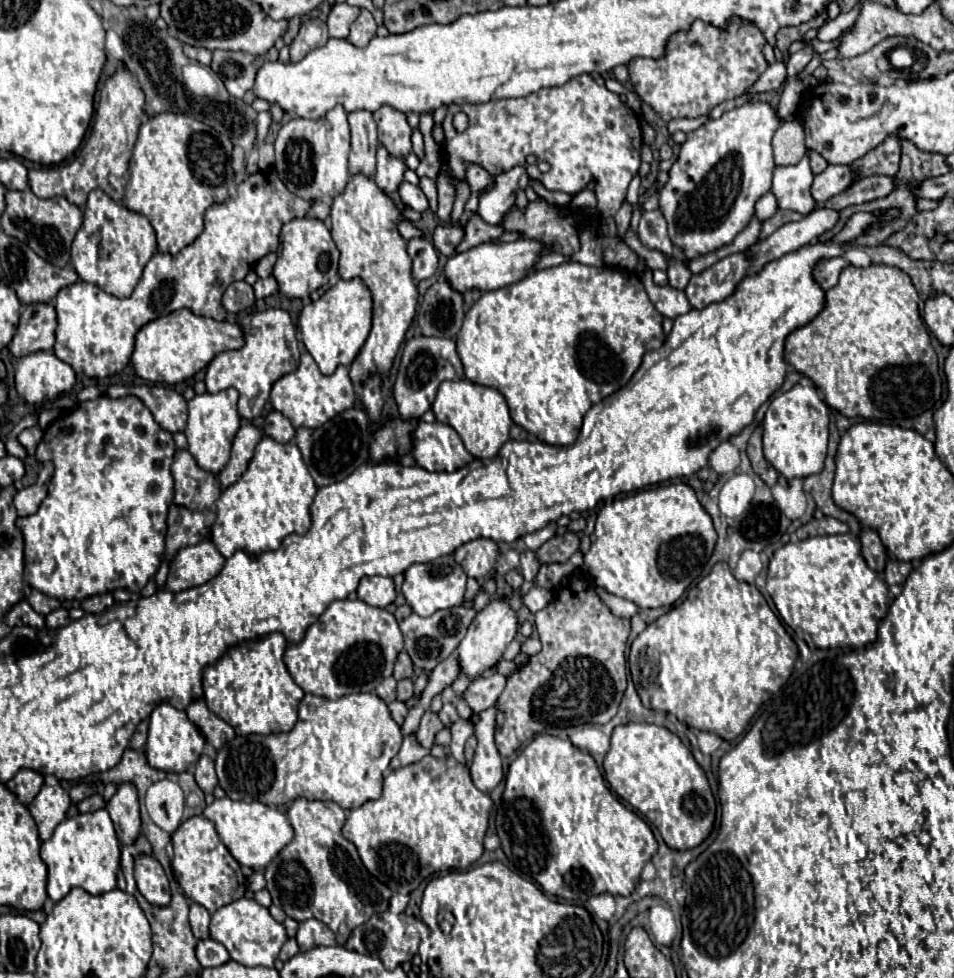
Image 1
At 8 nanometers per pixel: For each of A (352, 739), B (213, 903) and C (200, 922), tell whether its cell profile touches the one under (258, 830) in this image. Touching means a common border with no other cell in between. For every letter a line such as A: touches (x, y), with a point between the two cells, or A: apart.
A: touches (253, 801)
B: touches (221, 840)
C: apart

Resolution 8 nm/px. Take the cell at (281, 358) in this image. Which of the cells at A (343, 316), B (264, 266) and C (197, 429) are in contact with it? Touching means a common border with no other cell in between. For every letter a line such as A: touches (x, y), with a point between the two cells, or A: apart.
A: touches (297, 332)
B: apart
C: touches (237, 399)

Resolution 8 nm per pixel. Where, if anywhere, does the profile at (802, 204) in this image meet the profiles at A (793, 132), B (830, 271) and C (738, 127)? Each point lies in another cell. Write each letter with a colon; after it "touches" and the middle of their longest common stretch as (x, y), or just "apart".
A: touches (794, 163)
B: apart
C: touches (771, 178)

